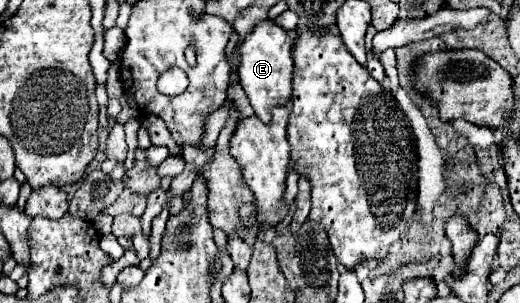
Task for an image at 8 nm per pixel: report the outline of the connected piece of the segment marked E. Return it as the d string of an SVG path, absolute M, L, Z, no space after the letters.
M272 20L260 22L244 40L240 46L240 84L256 112L256 116L264 122L270 124L272 118L272 108L284 106L290 96L292 96L292 38L288 32L280 26L276 26Z

